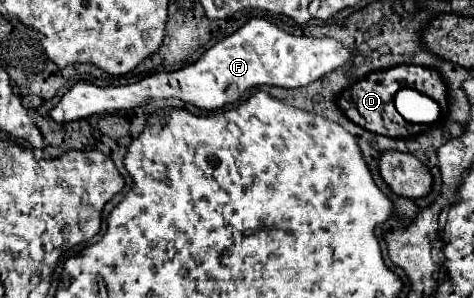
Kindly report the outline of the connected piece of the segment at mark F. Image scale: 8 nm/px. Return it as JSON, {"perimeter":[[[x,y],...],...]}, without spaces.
{"perimeter":[[[249,19],[239,31],[207,49],[199,61],[183,69],[147,75],[137,83],[123,87],[95,87],[81,81],[61,97],[61,101],[49,111],[49,117],[57,123],[65,123],[85,119],[89,115],[131,111],[147,105],[151,99],[181,99],[183,103],[191,103],[201,111],[215,111],[223,105],[235,103],[251,87],[305,87],[307,83],[321,79],[329,71],[335,71],[335,67],[347,63],[347,57],[351,57],[351,51],[335,39],[295,37],[265,19]]]}

